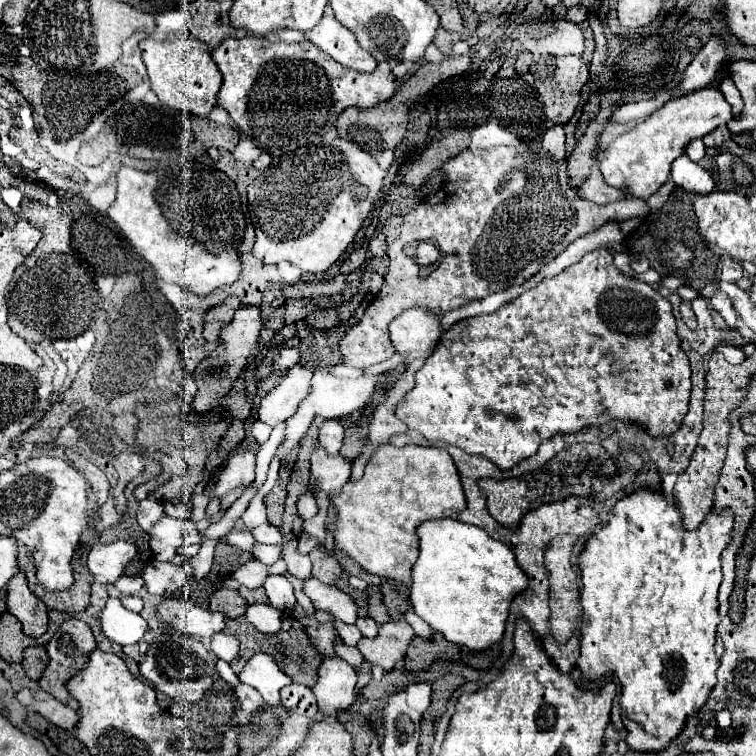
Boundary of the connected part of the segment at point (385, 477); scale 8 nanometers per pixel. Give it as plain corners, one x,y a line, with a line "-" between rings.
391,443
379,447
365,467
365,475
359,481
347,481
343,491
331,497
331,505
337,509
335,521
329,525
329,531
335,539
335,547
355,559
365,571
389,577
395,581
411,579
411,565
417,559
417,535
415,527
425,519
449,517
453,511
461,511
465,507
465,497
459,481
457,467
449,453
439,447
421,447
421,445
405,445
395,447

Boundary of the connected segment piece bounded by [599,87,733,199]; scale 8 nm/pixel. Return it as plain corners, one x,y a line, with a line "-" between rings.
713,87
697,89
685,93
683,97
667,101
647,121
643,121
633,131
617,137
607,145
599,165
605,181
611,187
617,189
627,187
631,193
635,193
635,197
647,199
669,179
671,163
679,155
683,155
687,141
703,137
713,129
717,129
719,125
725,125
733,117
731,109
733,107
727,103
723,93

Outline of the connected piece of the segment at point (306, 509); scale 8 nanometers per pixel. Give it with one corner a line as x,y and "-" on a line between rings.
305,493
305,495
299,497
299,501
297,501
297,513
299,513
301,519
311,519
317,513
317,503
315,503
313,493

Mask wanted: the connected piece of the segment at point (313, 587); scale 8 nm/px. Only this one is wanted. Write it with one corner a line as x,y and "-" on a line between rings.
309,577
303,581
303,593
313,601
315,609
325,609
333,617
345,621
345,623
355,623
357,619
357,607
351,601
347,593
335,586
325,585
315,577

